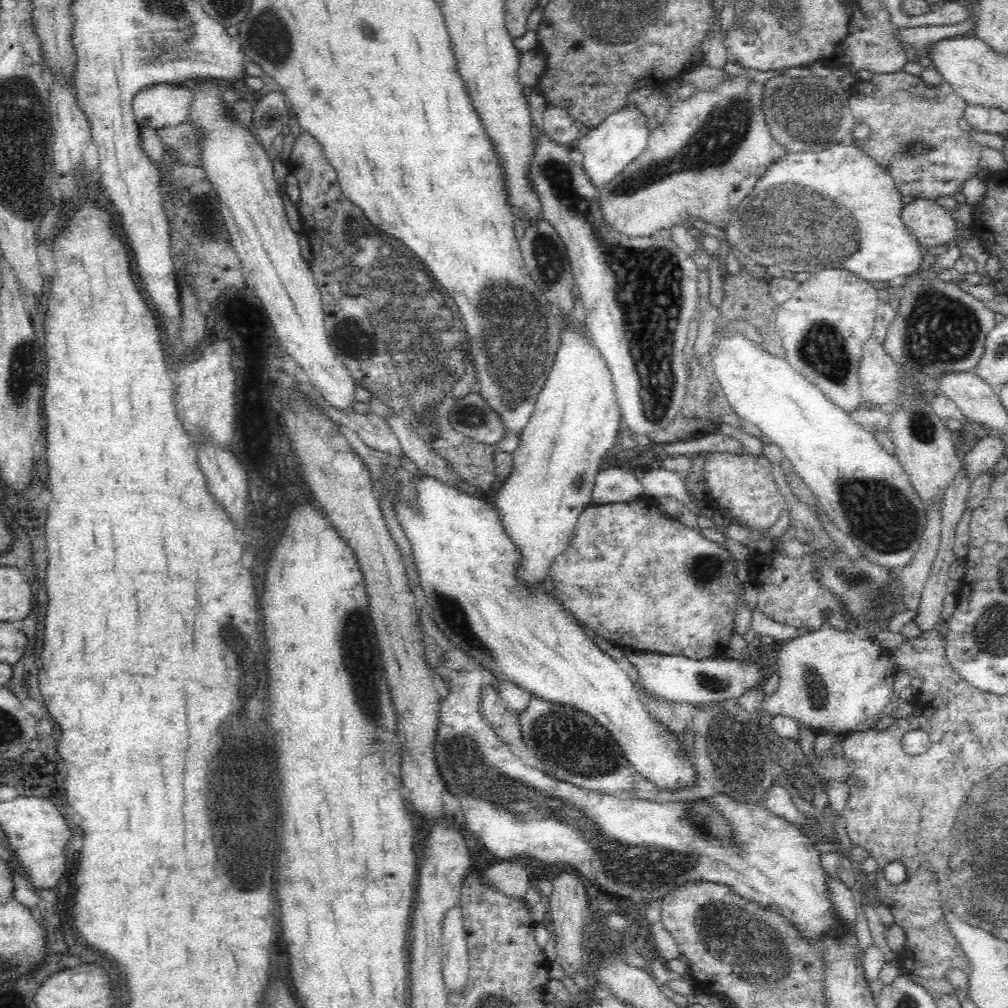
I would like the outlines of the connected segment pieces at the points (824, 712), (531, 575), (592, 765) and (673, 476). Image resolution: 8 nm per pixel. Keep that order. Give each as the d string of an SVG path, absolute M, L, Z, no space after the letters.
M823 623L818 630L805 630L796 639L782 642L773 651L773 661L778 664L780 676L778 690L765 696L760 702L763 714L790 716L798 722L808 724L818 735L830 731L837 736L846 736L860 722L878 716L894 698L892 685L896 672L889 657L889 649L878 646L873 640L874 637L861 631L836 630Z
M582 325L563 330L552 370L548 372L534 412L519 436L520 444L513 453L512 472L489 496L492 506L499 512L506 533L510 535L512 543L522 551L522 560L518 564L516 577L525 586L544 585L550 565L567 547L580 514L590 506L594 482L601 472L599 469L602 458L615 446L617 436L623 428L613 378L606 361L599 355L591 340L585 336Z
M530 694L528 708L520 712L518 717L520 736L527 748L540 759L544 758L547 766L547 772L544 773L586 789L631 798L627 792L633 789L638 779L644 778L627 762L618 743L611 738L608 731L602 729L591 716L564 706L565 704L554 704Z
M664 467L650 472L635 470L635 476L644 487L644 494L657 500L660 497L672 497L681 501L695 515L704 511L698 501L690 495L685 487L685 480L675 472Z

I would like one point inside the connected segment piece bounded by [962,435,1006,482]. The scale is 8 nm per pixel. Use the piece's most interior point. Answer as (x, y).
(988, 450)

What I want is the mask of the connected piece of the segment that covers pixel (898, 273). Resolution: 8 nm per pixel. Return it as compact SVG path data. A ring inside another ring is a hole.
M840 143L821 150L820 152L786 152L786 156L782 156L780 160L776 160L772 166L768 166L768 170L764 172L764 176L756 183L752 192L745 196L740 201L738 208L734 210L730 224L724 228L726 239L728 239L730 245L736 247L742 254L749 256L752 260L758 262L762 266L778 266L784 270L790 270L790 272L814 272L832 269L832 268L845 268L850 272L853 272L856 276L863 278L864 280L876 280L876 281L892 281L902 278L904 276L910 276L918 270L920 266L924 252L928 251L922 244L918 243L914 233L906 227L906 223L902 221L900 212L904 203L902 203L902 194L896 188L894 179L876 162L871 159L870 156L863 152L862 147L856 147L853 144L850 146L843 146Z

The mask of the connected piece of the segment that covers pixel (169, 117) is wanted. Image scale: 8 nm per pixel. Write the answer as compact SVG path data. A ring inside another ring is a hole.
M162 83L142 88L133 101L138 126L162 129L187 120L193 92L189 83Z

